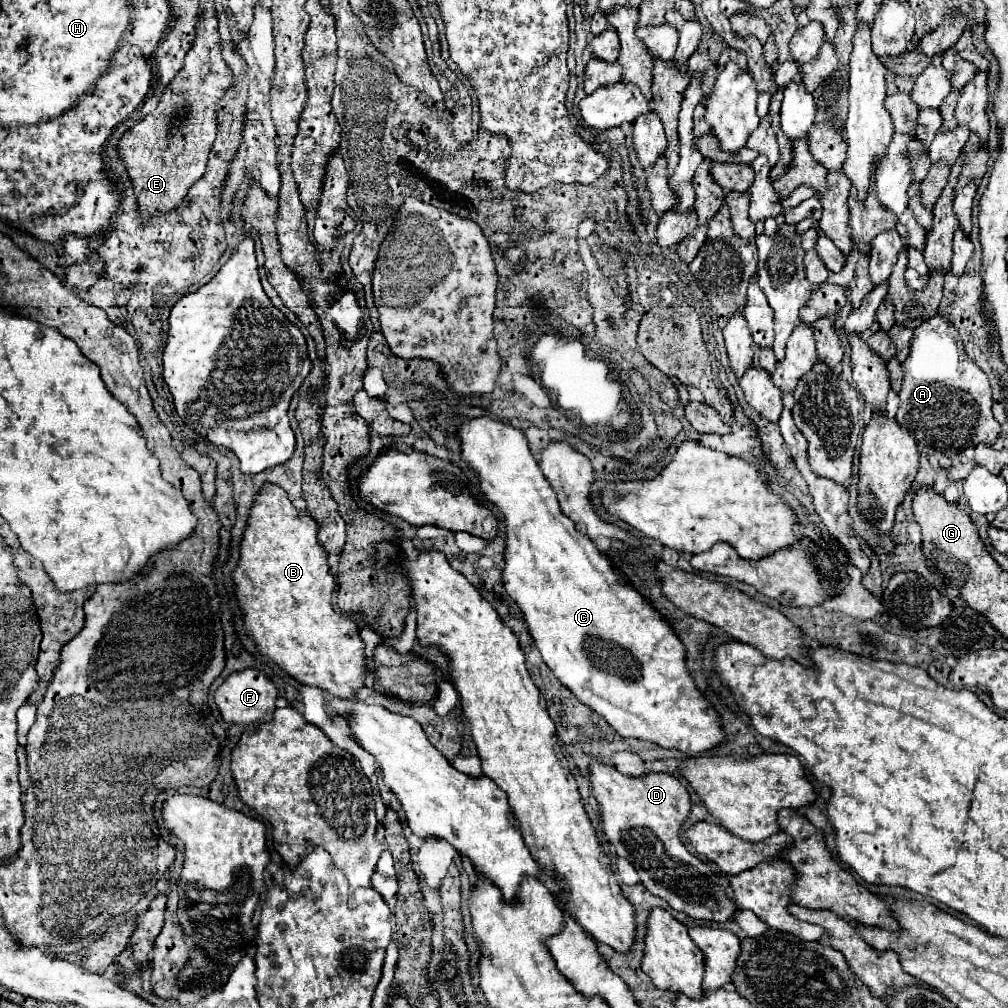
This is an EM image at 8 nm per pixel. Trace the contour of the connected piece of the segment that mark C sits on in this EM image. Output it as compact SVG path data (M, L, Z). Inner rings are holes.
M458 415L454 421L460 427L458 435L462 441L462 459L478 473L480 491L506 517L506 567L502 573L504 587L522 609L534 645L542 653L542 659L550 671L584 705L592 707L600 717L604 717L620 737L652 741L664 749L676 749L686 757L722 747L726 743L722 719L696 687L686 669L686 647L658 615L658 611L626 583L626 579L612 567L610 559L606 559L606 555L600 553L592 541L596 537L608 537L618 539L632 549L642 545L638 537L602 521L596 515L594 503L590 501L594 471L588 457L574 451L568 443L558 441L550 443L542 451L542 461L538 467L520 429L488 417L466 419ZM574 523L582 523L590 537L580 533Z

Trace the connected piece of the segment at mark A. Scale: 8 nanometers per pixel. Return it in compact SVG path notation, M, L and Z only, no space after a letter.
M940 313L914 329L910 355L902 363L904 379L896 421L908 429L918 443L936 447L938 453L956 455L980 443L992 445L1000 425L992 415L992 391L988 375L966 355L960 335Z

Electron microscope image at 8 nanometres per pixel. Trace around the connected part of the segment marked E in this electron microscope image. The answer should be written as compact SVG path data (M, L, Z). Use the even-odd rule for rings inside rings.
M208 23L208 27L196 25L196 41L186 55L182 71L166 87L154 113L138 121L134 127L130 127L120 139L120 157L132 177L132 185L138 197L142 219L148 219L154 213L164 213L178 207L182 197L188 193L190 185L204 173L210 145L216 139L216 127L218 127L216 105L230 87L232 87L232 69L222 57L222 41L220 41L218 27L214 27L214 23Z

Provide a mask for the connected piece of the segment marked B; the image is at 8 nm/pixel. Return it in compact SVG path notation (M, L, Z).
M264 485L256 495L240 545L240 561L234 571L236 597L244 613L244 627L264 657L278 663L290 677L304 685L318 687L332 697L354 699L364 687L364 673L368 671L364 641L360 639L358 625L350 617L342 617L332 609L332 573L326 561L328 553L318 543L316 535L318 523L314 517L298 511L278 485Z

